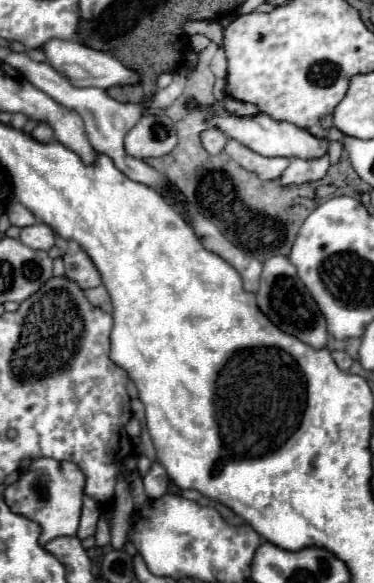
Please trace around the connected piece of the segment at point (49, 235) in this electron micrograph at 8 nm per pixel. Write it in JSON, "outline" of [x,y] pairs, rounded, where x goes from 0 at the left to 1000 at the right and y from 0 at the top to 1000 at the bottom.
{"outline":[[[99,383],[99,386],[83,386],[83,389],[61,389],[51,410],[83,427],[131,431],[142,424],[142,417],[147,417],[147,400],[142,400],[142,393],[131,386]]]}

